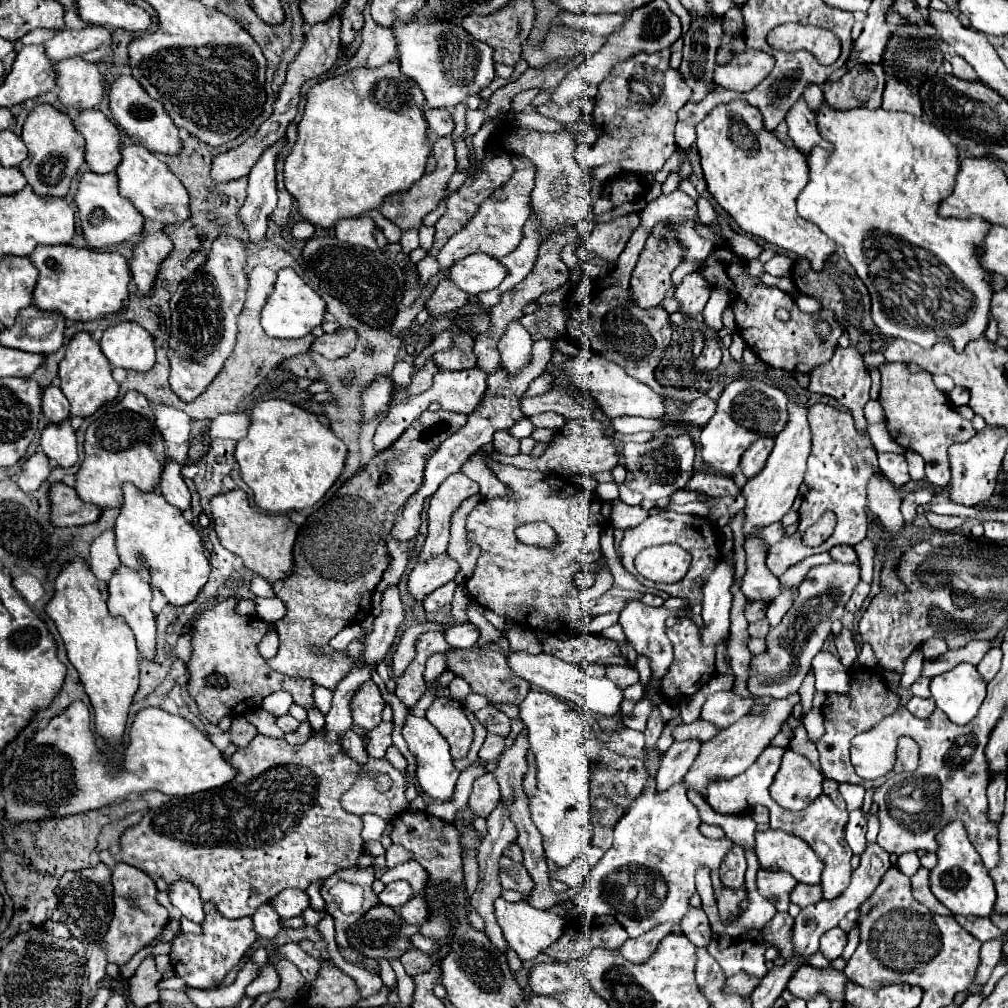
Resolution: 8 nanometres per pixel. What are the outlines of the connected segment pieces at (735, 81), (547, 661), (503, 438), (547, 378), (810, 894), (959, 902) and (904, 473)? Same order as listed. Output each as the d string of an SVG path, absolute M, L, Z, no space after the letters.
M746 51L734 57L728 65L716 65L714 81L726 89L750 91L754 89L774 67L774 59L762 51Z
M510 653L508 655L508 665L518 677L526 679L528 683L540 687L542 691L546 691L546 693L550 693L558 699L578 703L578 707L584 707L584 709L588 709L592 713L598 713L598 715L604 715L604 717L620 715L620 703L622 703L624 695L622 695L622 689L616 687L608 677L602 677L602 679L590 677L578 665L566 663L562 659L554 659L552 655L546 655L546 653L540 653L540 655Z
M498 431L498 435L494 435L494 447L496 447L496 451L500 451L504 455L520 454L519 440L512 439L510 431Z
M544 372L540 377L534 379L527 391L524 393L524 397L534 397L536 395L541 395L549 390L551 382L553 381L553 376L549 373Z
M798 883L790 895L790 901L798 907L808 907L812 903L818 903L822 899L822 887L820 885L806 885Z
M950 821L942 827L938 833L938 851L936 851L938 863L934 869L930 869L930 891L934 897L948 907L954 915L976 915L976 917L988 917L994 909L996 891L994 883L982 865L982 859L974 845L968 839L966 827L960 821Z
M878 453L878 465L880 465L880 471L884 473L884 477L894 485L894 489L898 489L898 487L902 487L902 483L910 481L908 465L902 455Z

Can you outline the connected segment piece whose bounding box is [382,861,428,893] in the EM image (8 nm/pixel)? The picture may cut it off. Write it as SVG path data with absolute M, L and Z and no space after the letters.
M408 861L408 863L402 863L394 869L388 869L384 875L382 875L382 883L392 883L392 881L408 881L416 893L424 893L426 891L426 869L418 863L418 861Z

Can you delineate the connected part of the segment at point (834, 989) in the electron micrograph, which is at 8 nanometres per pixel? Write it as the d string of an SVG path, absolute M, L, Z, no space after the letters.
M810 965L798 967L794 973L794 979L790 979L790 987L786 987L794 997L810 999L818 991L826 991L830 999L842 999L844 997L844 985L846 975L842 971L836 971L834 967L828 969L816 969Z

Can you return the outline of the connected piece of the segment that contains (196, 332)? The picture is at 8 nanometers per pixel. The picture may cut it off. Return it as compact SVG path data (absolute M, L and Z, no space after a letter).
M222 235L212 243L212 253L204 267L182 281L170 301L170 387L182 401L194 401L220 373L224 361L236 345L236 321L246 301L248 279L244 273L246 247L242 241Z

